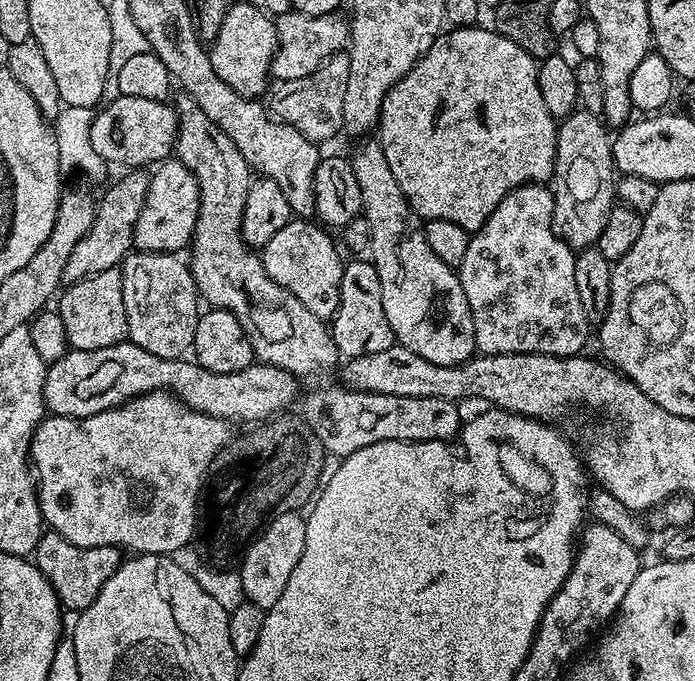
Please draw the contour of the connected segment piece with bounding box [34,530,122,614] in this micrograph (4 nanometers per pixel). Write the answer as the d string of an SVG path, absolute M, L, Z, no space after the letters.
M51 530L41 535L34 553L36 568L50 582L54 594L65 609L73 608L79 614L98 598L102 586L119 570L122 563L121 549L114 546L74 546L64 536Z

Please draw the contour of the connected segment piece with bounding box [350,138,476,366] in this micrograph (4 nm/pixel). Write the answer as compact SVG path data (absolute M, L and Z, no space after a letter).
M368 138L350 156L362 194L362 215L370 225L369 255L378 270L382 306L397 343L435 365L458 365L475 355L473 315L459 273L442 262L426 241L424 221L408 205L386 162L384 145Z

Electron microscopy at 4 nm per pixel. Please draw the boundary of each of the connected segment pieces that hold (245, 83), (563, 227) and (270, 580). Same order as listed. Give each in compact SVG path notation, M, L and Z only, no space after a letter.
M234 2L226 18L222 18L215 40L211 41L208 57L214 66L214 74L218 74L232 90L238 90L243 96L260 98L268 84L277 47L276 20L251 2Z
M583 110L570 113L565 120L559 121L556 129L556 168L552 172L554 183L551 185L554 198L552 228L556 235L562 237L568 243L568 247L573 250L590 248L595 245L596 239L602 234L602 226L606 226L606 218L610 218L612 209L617 203L618 173L612 157L613 137L610 132L608 136L607 130L609 131L601 117Z
M299 511L281 512L244 551L244 558L238 565L238 571L247 603L267 610L274 606L274 602L278 602L278 598L282 598L282 590L286 590L286 582L290 582L294 566L298 566L298 558L302 558L302 550L306 550L308 521L300 515Z

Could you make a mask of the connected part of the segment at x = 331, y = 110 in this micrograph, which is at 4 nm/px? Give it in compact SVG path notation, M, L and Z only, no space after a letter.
M333 54L307 74L293 75L292 79L277 83L270 108L285 124L294 126L306 138L323 142L344 126L342 98L346 98L346 78L348 77L348 57Z

